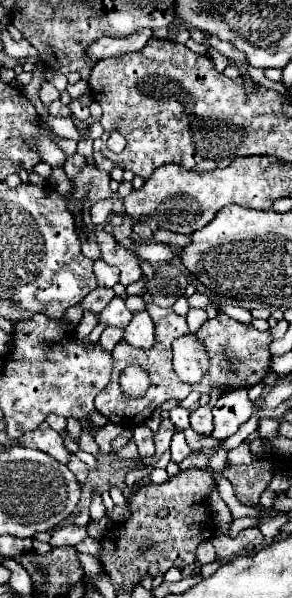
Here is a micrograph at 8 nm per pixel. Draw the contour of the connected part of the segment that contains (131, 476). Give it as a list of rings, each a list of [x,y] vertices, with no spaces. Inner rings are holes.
[[[147,466],[130,471],[126,476],[126,480],[128,480],[128,487],[132,487],[136,483],[139,483],[145,476],[149,476],[153,469],[154,467]]]

